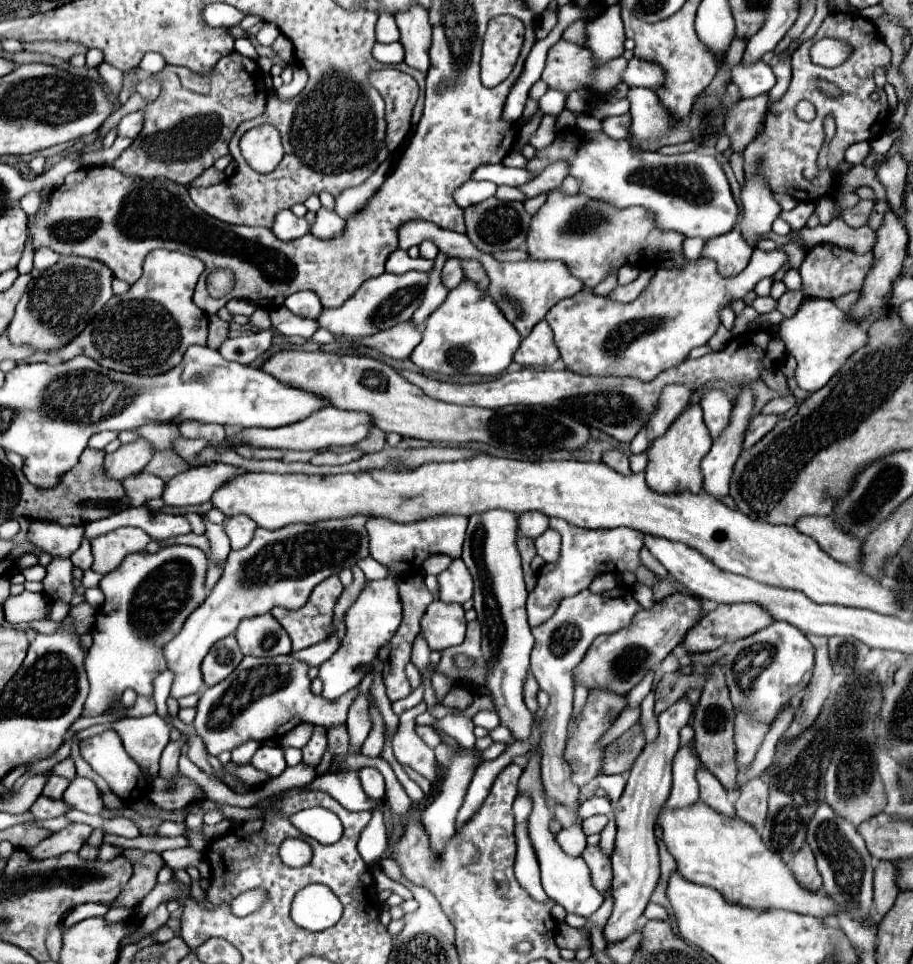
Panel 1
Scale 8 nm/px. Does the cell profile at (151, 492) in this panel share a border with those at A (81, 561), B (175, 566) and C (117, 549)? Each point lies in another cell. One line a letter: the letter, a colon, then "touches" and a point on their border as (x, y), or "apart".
A: apart
B: apart
C: apart

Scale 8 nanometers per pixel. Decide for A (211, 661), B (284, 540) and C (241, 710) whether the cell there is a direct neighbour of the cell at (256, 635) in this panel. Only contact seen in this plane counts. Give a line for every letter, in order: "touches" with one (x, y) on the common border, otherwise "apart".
A: touches (238, 644)
B: touches (248, 617)
C: touches (266, 656)

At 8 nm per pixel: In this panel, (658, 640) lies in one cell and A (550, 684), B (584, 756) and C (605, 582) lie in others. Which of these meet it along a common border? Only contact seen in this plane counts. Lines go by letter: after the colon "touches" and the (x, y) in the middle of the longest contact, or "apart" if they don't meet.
A: touches (599, 636)
B: touches (608, 691)
C: apart

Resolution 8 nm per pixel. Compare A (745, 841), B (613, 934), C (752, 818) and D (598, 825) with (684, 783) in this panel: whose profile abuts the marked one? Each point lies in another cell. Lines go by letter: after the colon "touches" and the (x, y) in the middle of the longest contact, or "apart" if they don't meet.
A: touches (681, 807)
B: touches (671, 776)
C: apart
D: apart

